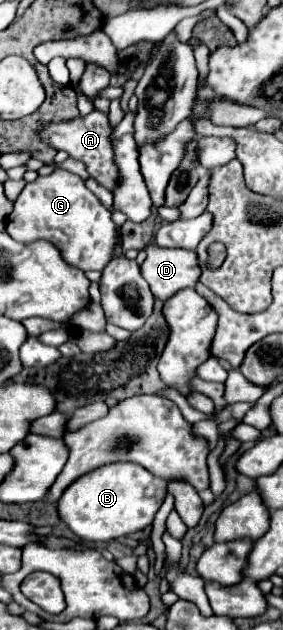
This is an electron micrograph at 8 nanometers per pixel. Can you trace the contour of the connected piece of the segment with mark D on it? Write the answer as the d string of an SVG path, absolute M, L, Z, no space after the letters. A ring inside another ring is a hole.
M147 245L147 259L141 265L141 275L149 283L155 299L167 301L185 287L195 287L201 269L197 255L185 249L157 249Z

